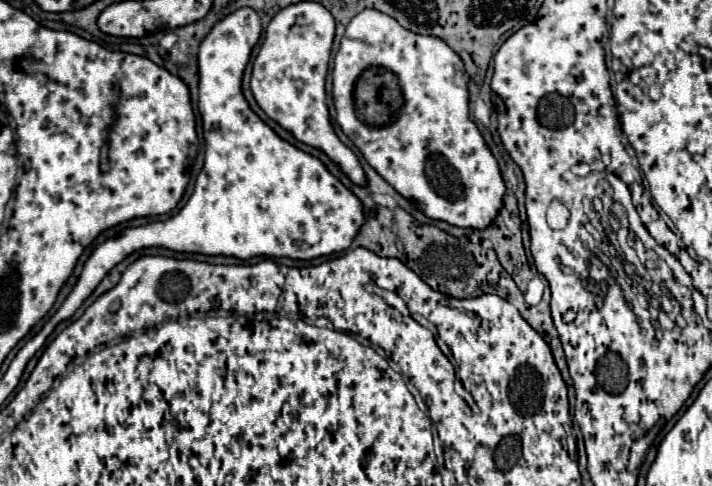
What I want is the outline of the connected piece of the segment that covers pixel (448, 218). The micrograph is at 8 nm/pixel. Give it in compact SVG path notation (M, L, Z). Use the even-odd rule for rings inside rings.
M364 9L362 13L358 13L350 25L346 27L346 33L342 37L342 43L340 43L340 49L336 53L336 59L334 59L332 69L332 98L334 101L334 107L338 111L338 125L342 127L342 131L348 135L348 139L362 151L362 155L366 157L366 161L406 199L414 201L414 203L422 203L420 205L420 211L430 217L430 219L440 219L440 221L446 221L450 225L456 225L456 227L474 227L474 229L484 229L488 227L488 223L492 223L492 219L496 217L496 213L500 211L502 207L502 195L504 195L504 181L502 181L502 175L500 175L500 169L498 169L498 163L494 159L494 155L490 153L490 149L486 147L484 143L484 137L480 135L476 123L470 119L469 108L469 91L468 82L470 78L466 74L464 63L442 39L436 39L436 37L428 37L428 35L416 35L408 29L404 29L394 17L386 15L386 13L380 13L376 9ZM368 67L384 67L388 71L382 71L382 79L376 79L376 89L372 91L372 101L356 101L356 95L354 95L354 83L356 79L360 77L360 73Z

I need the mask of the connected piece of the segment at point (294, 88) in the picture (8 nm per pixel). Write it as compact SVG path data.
M302 1L282 9L266 29L264 43L254 59L250 87L254 99L270 119L288 129L298 141L322 149L354 183L364 185L366 177L356 155L336 137L330 125L324 79L328 73L332 41L334 17L320 3Z

